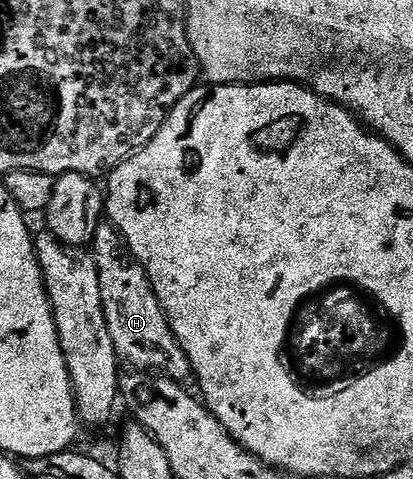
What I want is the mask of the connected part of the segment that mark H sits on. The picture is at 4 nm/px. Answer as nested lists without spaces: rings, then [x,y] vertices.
[[[102,223],[98,226],[92,242],[92,256],[100,275],[100,299],[104,299],[108,335],[112,335],[119,362],[134,371],[160,373],[173,381],[189,382],[192,370],[188,355],[184,347],[180,347],[144,267],[135,261],[122,234],[113,225]]]

